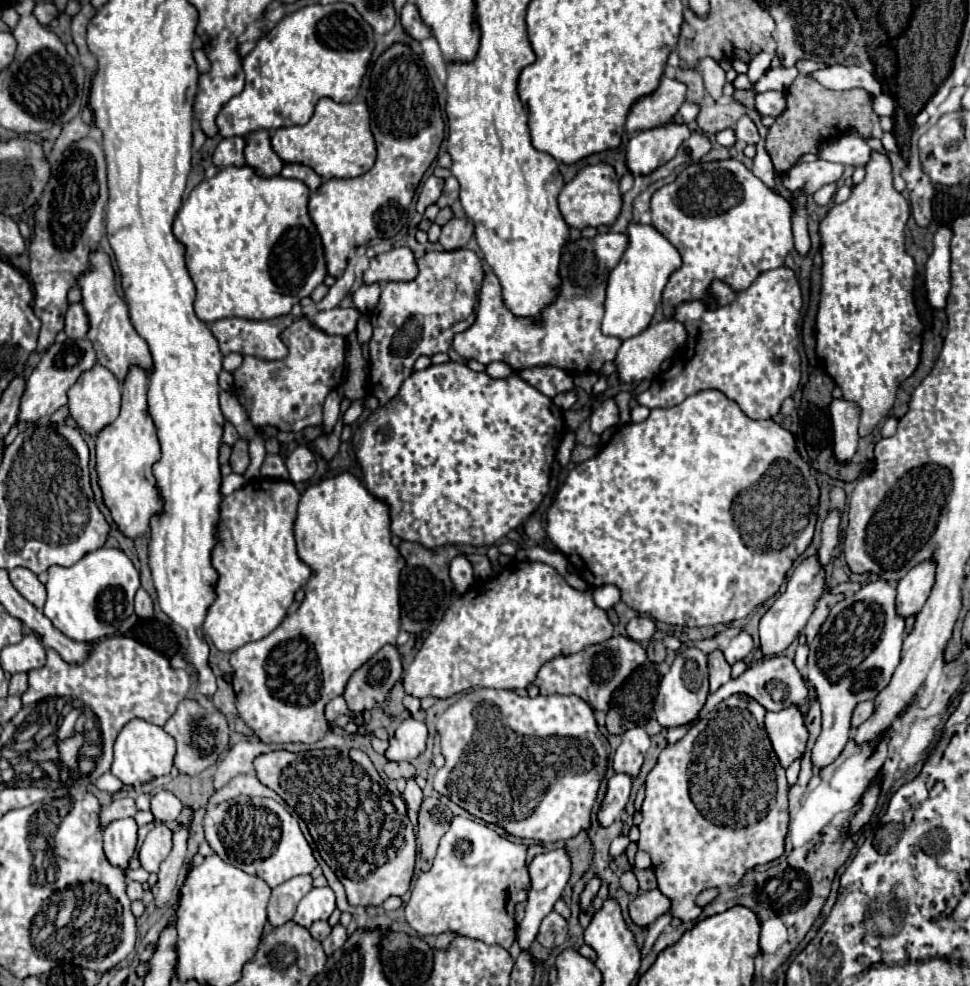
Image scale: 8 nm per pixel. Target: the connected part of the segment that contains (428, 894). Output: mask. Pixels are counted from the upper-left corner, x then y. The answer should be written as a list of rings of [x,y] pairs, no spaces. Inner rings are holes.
[[[456,816],[448,832],[440,838],[440,848],[430,872],[422,872],[412,888],[412,896],[406,904],[406,922],[420,936],[454,930],[462,936],[476,938],[486,944],[500,944],[502,948],[510,948],[510,944],[516,940],[514,906],[526,900],[526,894],[530,888],[530,876],[526,868],[526,850],[528,848],[524,844],[514,844],[508,838],[498,836],[492,828],[484,824]]]

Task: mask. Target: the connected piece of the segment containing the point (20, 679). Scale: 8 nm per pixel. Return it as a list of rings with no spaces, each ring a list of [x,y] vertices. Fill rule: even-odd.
[[[14,674],[10,678],[10,694],[22,696],[28,690],[28,674]]]

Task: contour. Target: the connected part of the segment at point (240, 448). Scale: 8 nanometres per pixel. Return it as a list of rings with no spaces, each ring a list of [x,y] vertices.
[[[236,440],[236,444],[232,446],[232,456],[230,456],[230,466],[236,474],[244,474],[246,468],[250,464],[250,456],[248,456],[248,442],[246,440]]]

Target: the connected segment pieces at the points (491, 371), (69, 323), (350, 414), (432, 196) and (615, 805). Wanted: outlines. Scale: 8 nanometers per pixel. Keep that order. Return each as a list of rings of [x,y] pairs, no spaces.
[[[490,362],[490,364],[486,366],[486,374],[488,374],[490,378],[496,378],[496,380],[508,378],[510,372],[512,372],[512,366],[504,366],[504,362]]]
[[[70,304],[66,312],[66,328],[68,338],[86,338],[88,334],[88,314],[84,314],[82,304]]]
[[[364,398],[352,402],[352,406],[350,406],[350,408],[346,410],[346,414],[344,414],[344,422],[346,422],[346,424],[352,424],[352,422],[362,414],[362,408],[364,408]]]
[[[430,176],[422,190],[420,190],[418,200],[416,202],[416,210],[420,214],[424,214],[424,210],[430,206],[430,204],[436,204],[436,200],[440,198],[442,194],[442,188],[444,188],[444,180],[442,178],[436,178],[436,176]]]
[[[614,774],[608,780],[608,794],[598,812],[598,820],[602,826],[610,826],[616,818],[620,818],[620,812],[624,810],[630,798],[630,792],[632,792],[632,778],[628,778],[628,774]]]

